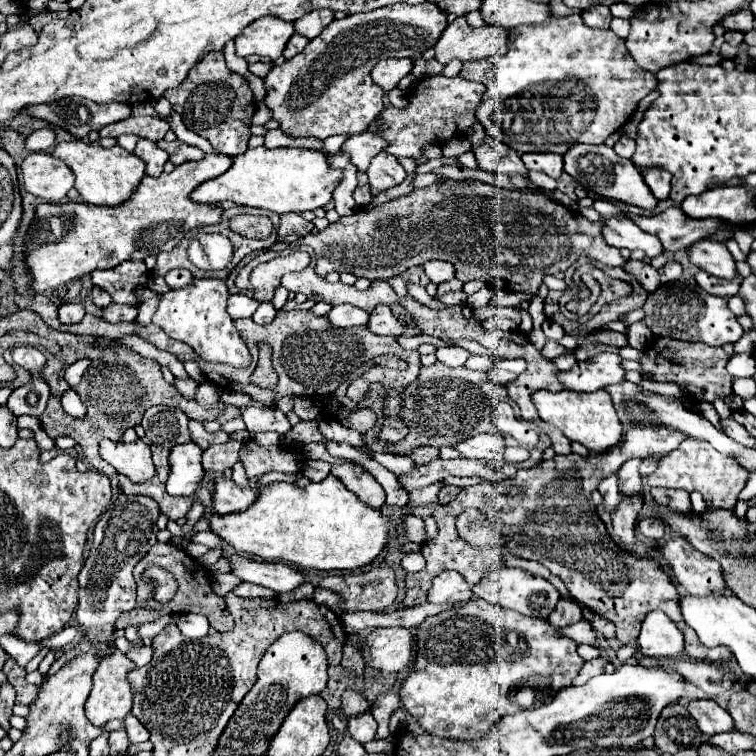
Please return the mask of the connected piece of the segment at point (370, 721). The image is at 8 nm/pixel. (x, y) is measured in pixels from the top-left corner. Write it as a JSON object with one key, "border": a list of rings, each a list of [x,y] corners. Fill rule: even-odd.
{"border":[[[362,712],[362,714],[356,714],[352,718],[346,720],[346,726],[348,726],[348,732],[362,744],[374,740],[374,734],[376,734],[376,720],[370,712]]]}

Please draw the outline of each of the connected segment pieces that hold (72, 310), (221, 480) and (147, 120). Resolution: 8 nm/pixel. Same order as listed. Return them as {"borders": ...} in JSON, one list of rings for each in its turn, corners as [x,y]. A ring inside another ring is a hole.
{"borders":[[[[66,302],[60,306],[60,322],[62,324],[76,324],[84,318],[84,306],[80,302]]],[[[214,476],[214,492],[212,492],[212,510],[216,514],[230,514],[236,510],[246,510],[256,500],[256,492],[252,488],[240,488],[226,476]]],[[[130,116],[122,122],[114,122],[110,126],[104,126],[98,134],[100,138],[118,138],[122,134],[136,134],[140,138],[146,140],[162,140],[166,136],[166,132],[170,130],[168,122],[160,120],[160,118],[152,118],[152,116]]]]}

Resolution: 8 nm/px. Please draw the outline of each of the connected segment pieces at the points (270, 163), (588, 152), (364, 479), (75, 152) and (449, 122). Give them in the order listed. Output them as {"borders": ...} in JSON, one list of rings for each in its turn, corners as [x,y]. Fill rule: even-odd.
{"borders":[[[[258,146],[258,148],[248,148],[240,156],[234,156],[232,166],[224,174],[216,176],[214,180],[206,180],[204,184],[200,184],[190,194],[190,200],[198,202],[198,204],[218,204],[218,202],[230,200],[234,204],[262,208],[262,210],[270,210],[276,214],[286,214],[286,212],[302,214],[306,210],[316,210],[316,208],[326,206],[332,200],[332,192],[340,184],[340,180],[342,180],[342,172],[336,168],[330,168],[324,154],[320,154],[316,150],[306,150],[306,148],[274,148],[274,150],[268,150],[266,146]]],[[[590,144],[572,146],[564,154],[564,172],[568,172],[578,184],[582,184],[590,192],[596,192],[598,196],[618,200],[624,204],[632,204],[638,208],[646,208],[646,210],[652,210],[658,204],[654,194],[650,194],[650,188],[646,186],[640,170],[634,166],[634,162],[616,156],[614,150],[606,144],[602,144],[602,146],[590,146]]],[[[342,460],[342,466],[332,466],[332,474],[352,492],[356,494],[364,504],[368,504],[374,510],[382,510],[386,492],[384,488],[374,480],[374,476],[364,470],[360,464]]],[[[80,140],[56,144],[52,156],[60,158],[66,166],[70,166],[76,178],[74,188],[78,190],[78,194],[86,204],[96,204],[96,206],[116,206],[126,198],[130,198],[130,194],[136,190],[138,182],[142,180],[146,168],[146,164],[138,156],[126,152],[120,146],[102,148],[100,144],[84,144]]],[[[426,76],[418,80],[412,94],[408,96],[406,108],[386,108],[378,116],[378,120],[384,122],[384,130],[380,132],[388,140],[386,152],[402,158],[420,158],[424,144],[444,144],[452,136],[462,136],[472,128],[476,120],[476,106],[482,100],[484,88],[478,82],[466,82],[464,78],[446,78],[446,76]],[[432,94],[440,100],[432,100]]]]}

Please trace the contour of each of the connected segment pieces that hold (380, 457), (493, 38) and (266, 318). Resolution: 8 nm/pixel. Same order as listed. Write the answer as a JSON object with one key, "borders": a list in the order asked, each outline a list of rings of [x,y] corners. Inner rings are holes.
{"borders":[[[[376,454],[374,460],[380,462],[384,468],[388,468],[390,472],[394,472],[396,476],[408,474],[416,466],[410,456],[398,456],[398,454]]],[[[460,16],[442,32],[440,40],[434,46],[434,58],[440,64],[448,64],[454,58],[462,62],[482,60],[496,54],[506,54],[506,44],[508,36],[500,26],[486,24],[482,28],[472,28],[466,18]]],[[[262,302],[262,304],[256,308],[256,312],[252,314],[252,320],[254,320],[256,324],[270,324],[270,322],[274,320],[274,316],[276,316],[274,306],[268,304],[268,302]]]]}

